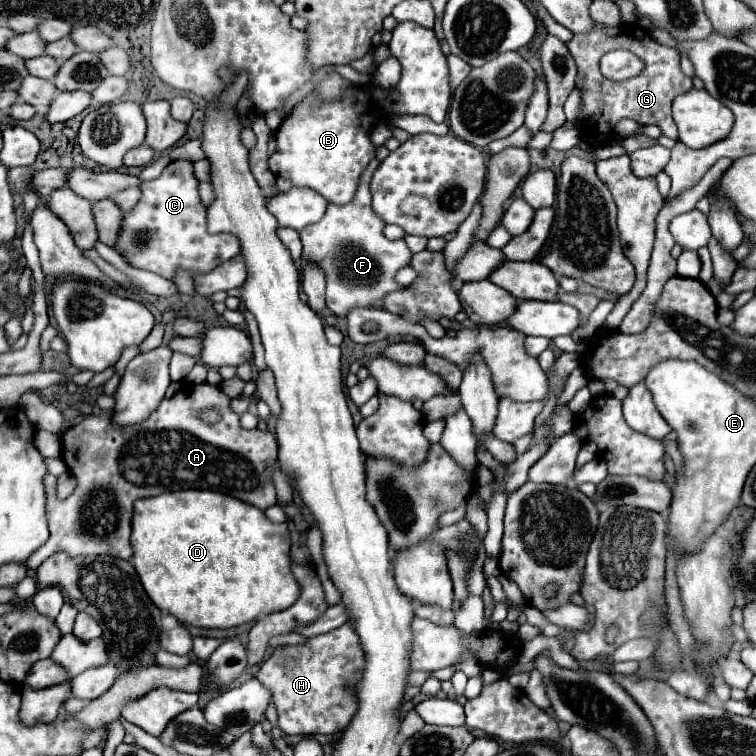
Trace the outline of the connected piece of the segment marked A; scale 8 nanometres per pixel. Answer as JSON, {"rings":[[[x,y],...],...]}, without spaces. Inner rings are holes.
{"rings":[[[188,384],[188,388],[182,388],[178,390],[172,398],[164,398],[162,404],[158,406],[158,410],[144,422],[144,424],[138,424],[138,426],[126,426],[126,428],[118,428],[118,426],[112,426],[108,420],[110,420],[110,412],[102,412],[100,416],[86,416],[80,424],[64,430],[60,434],[60,440],[62,440],[62,460],[66,464],[70,464],[70,472],[74,474],[76,478],[76,490],[66,498],[66,500],[58,500],[55,495],[55,487],[53,483],[45,483],[45,476],[43,483],[46,489],[46,518],[48,518],[48,528],[50,528],[50,538],[48,542],[36,550],[36,554],[32,554],[28,558],[28,566],[30,568],[38,568],[44,558],[56,554],[56,552],[66,552],[68,556],[96,556],[96,554],[110,554],[114,558],[122,558],[122,560],[128,560],[132,556],[132,548],[130,548],[130,518],[132,518],[132,504],[134,500],[138,498],[148,498],[148,496],[158,496],[158,494],[164,494],[164,492],[170,492],[170,490],[184,490],[184,488],[194,488],[194,490],[214,490],[214,492],[222,492],[222,494],[228,494],[232,498],[238,498],[242,502],[248,502],[260,510],[266,510],[268,506],[276,504],[276,490],[272,486],[272,470],[270,470],[270,462],[274,460],[276,452],[278,452],[278,444],[276,444],[276,438],[272,432],[262,432],[262,430],[244,430],[240,426],[240,416],[234,414],[230,408],[228,408],[228,402],[230,398],[216,386],[212,384]],[[206,408],[214,408],[220,412],[220,420],[216,424],[208,424],[204,420],[200,420],[200,412],[206,410]]]}

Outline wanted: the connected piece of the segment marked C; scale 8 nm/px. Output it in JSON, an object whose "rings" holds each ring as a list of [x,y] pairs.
{"rings":[[[170,162],[162,176],[142,184],[142,200],[126,214],[116,250],[136,268],[150,270],[168,280],[178,268],[190,274],[208,272],[240,252],[240,242],[232,234],[210,234],[206,228],[206,208],[200,204],[198,180],[192,176],[192,162]]]}

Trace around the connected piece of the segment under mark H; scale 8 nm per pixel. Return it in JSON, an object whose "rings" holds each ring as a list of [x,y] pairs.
{"rings":[[[352,622],[344,626],[310,638],[302,646],[280,646],[272,652],[272,656],[262,664],[258,672],[258,680],[270,688],[272,700],[278,708],[278,726],[284,734],[336,734],[348,726],[348,720],[356,714],[356,694],[348,692],[348,684],[356,684],[360,680],[360,668],[364,666],[364,650],[360,648],[360,640]]]}

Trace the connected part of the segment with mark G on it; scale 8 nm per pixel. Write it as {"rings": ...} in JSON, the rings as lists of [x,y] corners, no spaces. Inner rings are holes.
{"rings":[[[596,24],[590,34],[576,34],[568,44],[570,54],[578,64],[578,80],[576,86],[582,90],[584,110],[588,114],[586,134],[590,138],[590,128],[594,132],[594,142],[606,142],[614,132],[614,126],[620,118],[632,118],[638,124],[656,124],[664,136],[678,140],[678,130],[672,120],[672,98],[680,92],[688,92],[692,88],[692,78],[688,78],[680,70],[680,54],[674,48],[666,48],[656,44],[644,28],[638,24],[620,24],[616,28],[606,28]],[[616,48],[624,48],[634,52],[638,58],[646,62],[646,68],[640,76],[624,82],[612,82],[600,74],[600,58]]]}

